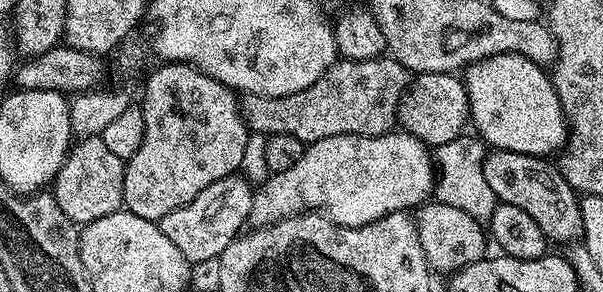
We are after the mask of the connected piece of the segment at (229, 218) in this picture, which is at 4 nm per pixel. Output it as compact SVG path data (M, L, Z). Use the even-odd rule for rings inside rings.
M238 173L230 174L209 184L209 188L205 188L205 192L198 194L189 204L173 208L173 212L159 219L157 225L161 232L165 232L165 236L169 236L169 240L173 240L177 252L181 252L181 256L185 256L188 263L213 260L221 252L225 252L227 245L238 238L248 225L254 199L252 183Z

